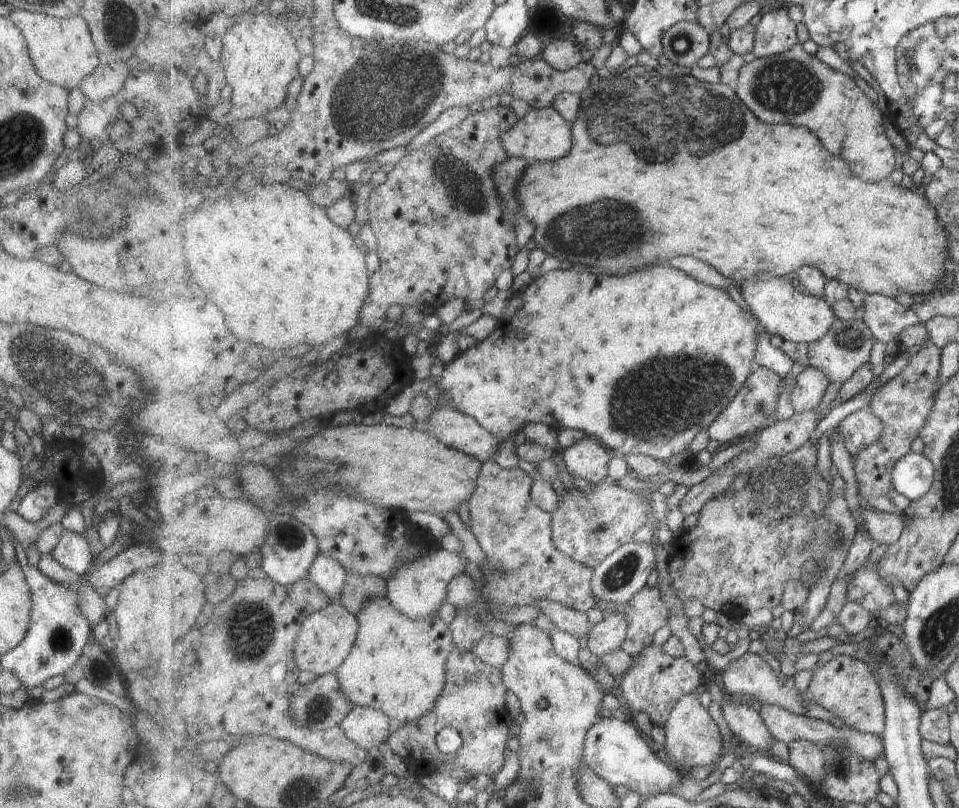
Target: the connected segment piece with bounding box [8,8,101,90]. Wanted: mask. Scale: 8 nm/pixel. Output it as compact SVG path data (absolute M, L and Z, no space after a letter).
M9 9L8 19L24 36L28 55L35 67L35 72L43 80L69 90L77 87L85 76L101 64L87 23L81 15L57 20L55 17L41 13L32 13L23 9Z

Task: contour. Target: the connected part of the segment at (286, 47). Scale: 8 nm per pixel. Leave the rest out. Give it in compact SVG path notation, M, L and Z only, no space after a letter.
M247 11L242 12L240 15L235 16L236 23L231 27L229 32L226 32L223 35L223 42L225 44L223 46L223 66L226 72L226 79L228 80L228 85L231 86L233 90L233 95L231 96L231 102L233 104L232 109L230 110L230 117L233 120L240 120L240 119L257 119L263 117L267 112L273 110L273 108L277 108L277 106L281 106L283 102L285 102L285 98L287 98L287 88L289 88L289 84L295 80L295 78L299 78L299 62L301 62L301 57L303 56L301 52L299 52L299 48L297 42L297 36L293 34L294 27L285 26L283 22L289 19L292 21L290 16L277 18L277 14L273 12L262 12L257 14L257 12Z

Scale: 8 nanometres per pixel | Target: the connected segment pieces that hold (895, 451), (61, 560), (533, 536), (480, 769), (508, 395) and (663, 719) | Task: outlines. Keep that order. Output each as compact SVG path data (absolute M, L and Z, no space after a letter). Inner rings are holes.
M933 342L926 347L923 346L913 354L907 367L874 394L869 408L884 422L884 438L880 443L872 444L854 456L860 493L865 499L877 496L887 498L889 494L891 494L891 498L895 498L897 492L892 483L892 470L897 462L911 452L913 440L920 436L920 432L923 431L924 424L928 422L932 408L935 406L937 393L933 397L933 390L937 376L939 376L939 368L941 368L941 354L943 354L942 348Z
M63 529L50 555L53 555L53 558L63 568L74 572L80 577L87 574L93 560L85 534L72 532L68 529Z
M495 459L482 464L480 479L476 484L476 491L468 500L468 512L470 513L470 529L477 537L481 548L485 553L485 563L479 566L482 577L475 580L480 589L482 598L487 603L497 607L522 607L525 605L537 605L539 601L549 599L576 611L585 613L595 607L592 592L593 570L588 566L573 560L555 548L553 536L551 536L551 513L537 506L532 499L532 485L534 479L519 469L502 468Z
M454 647L448 658L449 684L445 692L441 693L433 712L425 718L412 723L401 724L397 730L391 732L389 746L397 754L414 775L442 775L458 777L474 777L487 775L492 777L501 770L505 760L505 749L511 728L511 714L507 710L507 685L500 668L489 666L474 652ZM453 726L463 736L463 744L458 753L443 754L437 746L437 734Z
M669 266L637 270L625 276L595 276L572 269L555 269L543 276L534 277L534 281L523 279L513 289L515 293L510 307L498 320L495 329L476 346L461 353L444 366L438 385L441 393L458 411L475 418L483 428L500 438L501 442L513 436L528 422L535 422L546 424L557 431L562 428L582 430L586 436L597 438L612 454L620 458L628 454L636 454L665 462L672 456L679 456L684 450L688 450L695 437L701 431L708 430L715 419L732 403L734 396L737 396L756 367L755 358L761 330L753 314L733 300L726 290L701 284L699 280L693 280L685 272L679 272Z
M649 645L637 656L631 668L622 675L620 687L625 698L625 707L634 709L636 712L649 714L653 725L662 727L668 721L672 708L683 698L695 691L703 689L703 676L701 668L691 664L686 657L670 657L662 647Z

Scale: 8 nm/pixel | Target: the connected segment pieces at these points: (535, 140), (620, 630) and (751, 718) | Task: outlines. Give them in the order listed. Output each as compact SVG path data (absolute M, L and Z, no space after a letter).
M552 106L544 109L531 109L501 136L504 149L509 157L517 157L528 162L553 162L565 158L573 148L572 125Z
M625 612L604 613L603 620L590 630L588 650L600 660L603 655L621 649L628 637L628 626Z
M725 686L722 688L722 693L723 718L741 744L748 743L763 754L771 754L769 746L776 739L759 712L746 705L743 699L731 695Z

